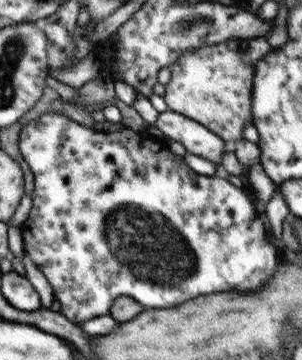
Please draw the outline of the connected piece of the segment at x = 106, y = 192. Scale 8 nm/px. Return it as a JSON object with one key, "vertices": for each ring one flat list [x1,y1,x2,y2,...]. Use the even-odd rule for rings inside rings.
{"vertices":[[49,112,29,121,22,128,18,146,21,155,34,174,32,209,30,209,28,219,19,227,23,239,23,250,28,253,32,263,42,271,44,277,47,277,54,289,55,299,60,302,60,313,72,323,76,324,108,314,112,304,122,297,135,299,142,307,148,307,148,309,168,309,168,307,176,307,188,299,194,299,194,297,206,295,206,293,234,291,240,294,250,294,250,292,258,292,272,280,274,272,280,264,281,258,272,244,265,215,258,213,254,198,252,201,252,195,244,188,238,189,226,179,216,176,206,177,206,175,195,173,182,157,178,157,170,151,169,139,165,136,156,138,144,130,133,131,126,126,121,131,112,132,89,129,63,116,62,113]]}

